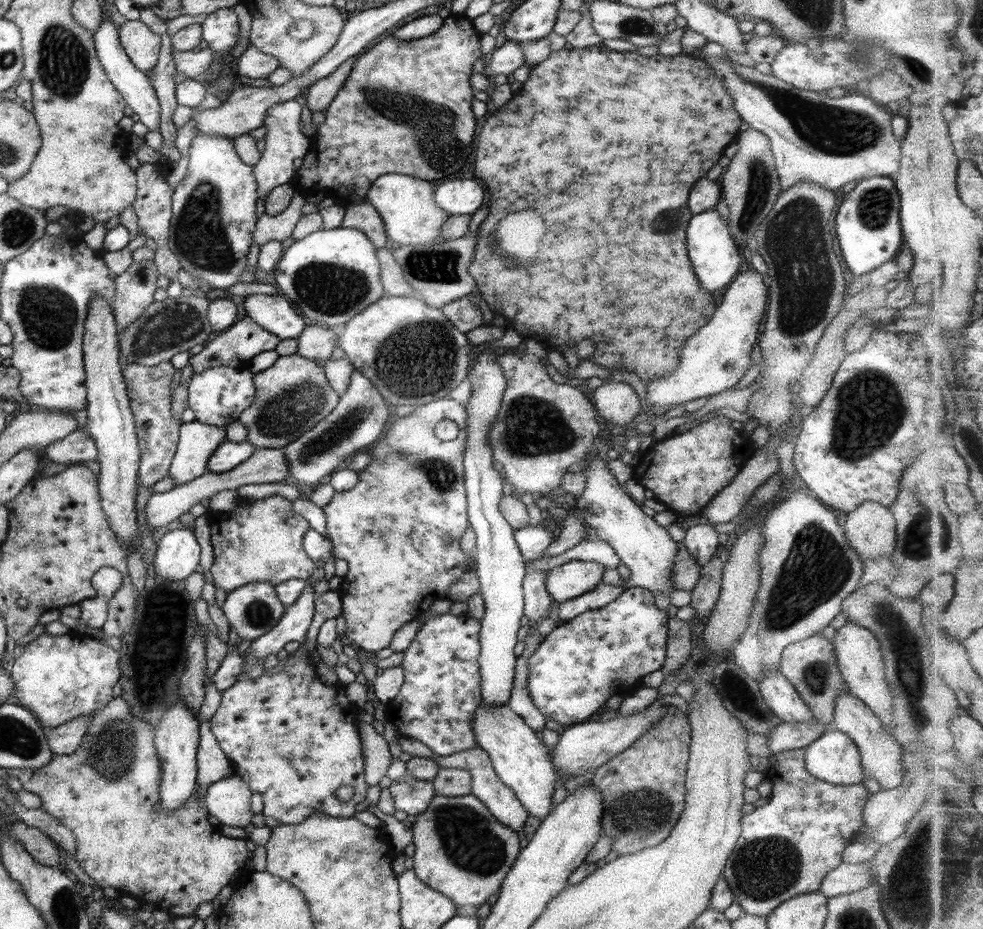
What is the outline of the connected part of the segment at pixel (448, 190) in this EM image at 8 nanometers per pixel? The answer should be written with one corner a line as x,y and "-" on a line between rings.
455,179
443,182
434,191
434,201
449,216
474,215
487,191
476,179

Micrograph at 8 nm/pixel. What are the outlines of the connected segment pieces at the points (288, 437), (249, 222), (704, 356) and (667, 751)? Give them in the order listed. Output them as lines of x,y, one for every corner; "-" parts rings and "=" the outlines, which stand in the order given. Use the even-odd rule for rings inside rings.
279,356
266,370
254,376
256,394
252,404
241,412
239,422
247,428
247,441
257,449
284,449
324,420
340,402
328,384
324,367
303,356
=
198,134
189,148
189,167
183,180
173,190
172,220
168,246
180,261
180,268
187,270
210,288
230,288
240,281
246,267
246,259
252,246
253,232
257,221
256,204
258,185
253,167
244,164
236,151
234,140
220,135
=
753,268
738,273
730,283
730,288
710,322
687,338
680,353
680,363
673,373
647,382
647,404
644,404
644,408
680,406
697,398
720,394
738,384
751,367
752,350
759,341
758,332
769,303
768,287
762,281
762,274
754,272
=
670,705
624,752
606,761
586,779
601,794
603,802
602,831
611,838
611,850
620,856
632,854
660,844
672,833
685,809
685,776
689,761
691,726
680,708

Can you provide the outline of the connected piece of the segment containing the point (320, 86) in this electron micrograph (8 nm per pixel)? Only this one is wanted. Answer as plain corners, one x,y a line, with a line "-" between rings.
359,55
349,58
335,72
332,72
331,76
318,80
318,82
307,88
308,99
305,106
311,113
326,112
344,82
346,82
350,72
352,72
352,66
358,59

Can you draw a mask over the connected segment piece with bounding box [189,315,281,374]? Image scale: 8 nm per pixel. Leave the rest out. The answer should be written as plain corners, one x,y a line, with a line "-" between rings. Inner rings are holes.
246,315
242,320
236,321
230,328
227,328
224,333
214,338
212,342
206,343
202,352
190,356
189,362
192,365
193,374
200,374
209,368
216,368
217,366
238,369
241,366
246,366
254,356
262,352
275,350
280,342
281,339
278,336
264,330

